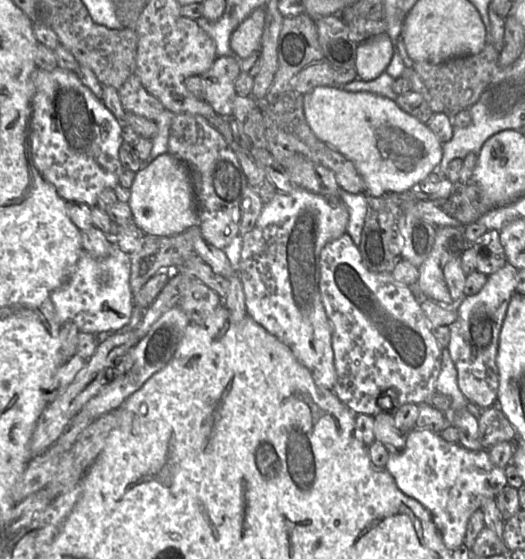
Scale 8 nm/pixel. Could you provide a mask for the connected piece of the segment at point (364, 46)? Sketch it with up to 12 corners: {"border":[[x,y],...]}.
{"border":[[386,33],[359,44],[358,78],[386,72],[394,47]]}

